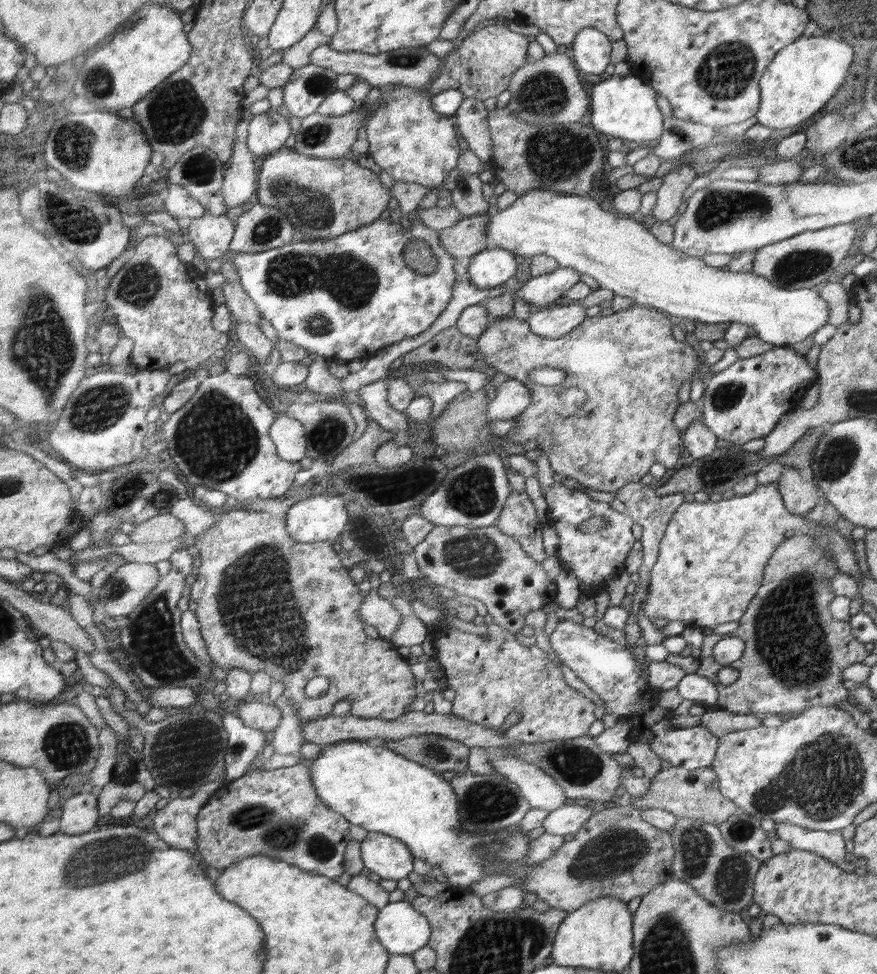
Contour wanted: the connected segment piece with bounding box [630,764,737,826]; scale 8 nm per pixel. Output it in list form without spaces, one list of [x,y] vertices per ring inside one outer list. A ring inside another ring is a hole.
[[[669,766],[663,768],[660,773],[650,779],[650,788],[644,796],[640,798],[630,798],[632,805],[641,809],[660,808],[677,817],[692,818],[692,820],[702,820],[702,822],[719,825],[728,820],[737,810],[736,804],[726,798],[718,788],[718,777],[713,770],[708,768],[696,768],[687,770],[680,766]]]

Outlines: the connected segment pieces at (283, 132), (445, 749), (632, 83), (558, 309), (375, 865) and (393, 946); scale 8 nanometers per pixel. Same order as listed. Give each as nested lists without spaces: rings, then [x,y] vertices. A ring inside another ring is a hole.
[[[268,109],[266,113],[252,116],[248,126],[247,147],[255,156],[266,157],[280,150],[292,134],[288,119],[278,110]]]
[[[436,733],[408,735],[402,739],[374,739],[372,744],[386,746],[433,771],[468,771],[470,747],[459,740]]]
[[[609,73],[605,75],[598,84],[591,84],[590,92],[592,92],[592,116],[590,118],[590,124],[592,124],[597,131],[610,134],[613,137],[626,138],[626,140],[634,140],[636,142],[640,142],[640,140],[648,142],[648,140],[660,138],[660,134],[662,134],[662,114],[660,114],[658,104],[656,104],[656,90],[648,86],[647,80],[642,80],[642,77],[636,78],[634,74],[619,76]]]
[[[578,301],[564,306],[544,306],[537,312],[530,311],[525,321],[536,335],[556,338],[574,331],[579,324],[582,324],[587,319],[586,309]]]
[[[369,832],[359,843],[363,864],[374,874],[399,881],[412,872],[413,854],[403,841],[382,832]]]
[[[409,898],[380,909],[375,928],[380,943],[394,955],[414,954],[429,944],[433,934],[429,918],[416,910]]]

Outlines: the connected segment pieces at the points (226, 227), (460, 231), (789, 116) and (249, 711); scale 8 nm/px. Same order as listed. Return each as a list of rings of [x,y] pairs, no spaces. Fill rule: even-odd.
[[[209,212],[202,218],[188,221],[188,236],[205,260],[222,259],[230,251],[235,240],[232,218],[214,216]]]
[[[487,214],[465,217],[454,226],[437,232],[442,248],[456,260],[467,261],[482,252],[488,246],[485,238],[486,223],[490,221]]]
[[[804,36],[804,40],[784,47],[784,52],[771,61],[772,68],[763,72],[764,104],[760,104],[755,116],[758,124],[782,130],[808,120],[834,97],[850,68],[852,48],[828,36]]]
[[[265,699],[244,701],[239,706],[239,718],[250,728],[258,728],[264,732],[273,732],[282,721],[282,711],[274,702]]]

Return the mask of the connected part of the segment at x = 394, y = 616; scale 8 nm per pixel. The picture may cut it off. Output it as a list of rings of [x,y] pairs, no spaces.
[[[375,589],[366,596],[360,608],[360,617],[364,623],[376,628],[381,640],[390,639],[404,620],[404,615],[388,599],[378,595]]]

